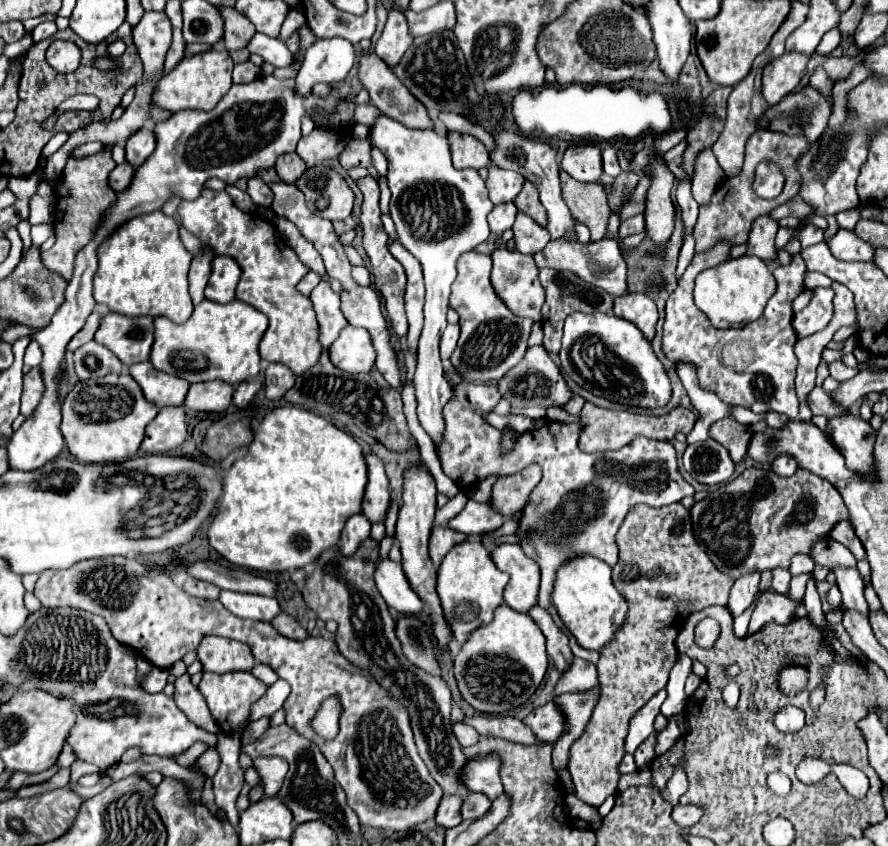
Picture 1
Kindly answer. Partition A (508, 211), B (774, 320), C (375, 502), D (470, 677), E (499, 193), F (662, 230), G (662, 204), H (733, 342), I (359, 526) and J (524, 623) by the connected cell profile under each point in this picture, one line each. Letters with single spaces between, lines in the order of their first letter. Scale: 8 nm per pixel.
A
B H
C
D J
E
F G
I

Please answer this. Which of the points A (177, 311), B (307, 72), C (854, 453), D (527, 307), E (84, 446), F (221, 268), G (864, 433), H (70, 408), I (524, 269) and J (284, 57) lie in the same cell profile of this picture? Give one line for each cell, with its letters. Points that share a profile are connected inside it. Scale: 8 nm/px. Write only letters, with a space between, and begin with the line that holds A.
A
B
C G
D I
E H
F
J

